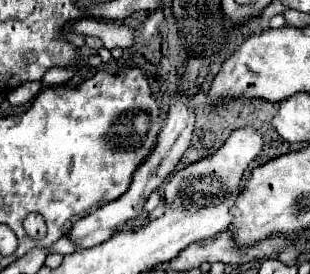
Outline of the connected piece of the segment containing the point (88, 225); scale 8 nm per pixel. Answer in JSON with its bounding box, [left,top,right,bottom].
[68,101,194,249]

